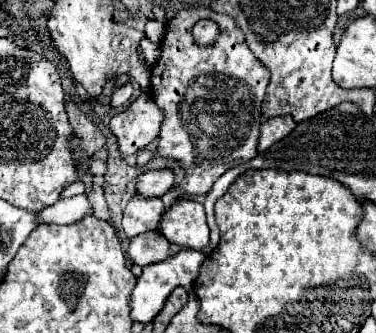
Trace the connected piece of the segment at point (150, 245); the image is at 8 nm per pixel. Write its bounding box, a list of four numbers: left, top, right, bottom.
[128,231,170,267]

